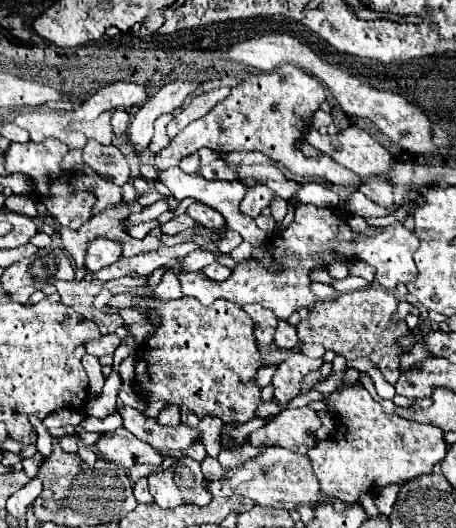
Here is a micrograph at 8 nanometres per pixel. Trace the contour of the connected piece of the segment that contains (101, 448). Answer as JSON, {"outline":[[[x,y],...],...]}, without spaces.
{"outline":[[[118,428],[114,432],[104,434],[96,442],[96,448],[104,458],[122,468],[130,468],[134,462],[144,462],[154,466],[160,466],[162,462],[162,456],[154,448],[134,438],[134,434],[128,432],[126,428]]]}

